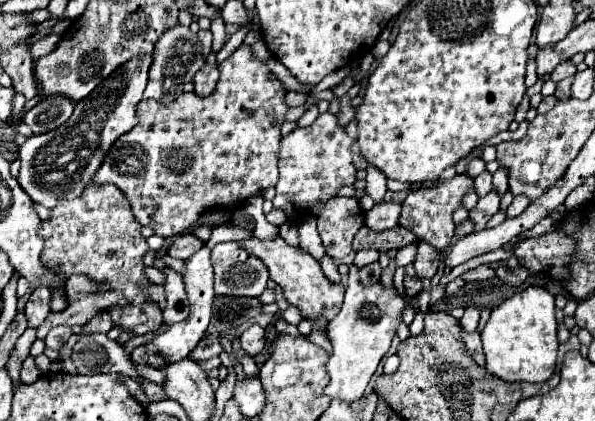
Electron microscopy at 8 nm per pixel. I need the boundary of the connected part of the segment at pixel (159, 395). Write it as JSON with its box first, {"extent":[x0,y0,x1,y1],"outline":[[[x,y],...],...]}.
{"extent":[139,379,167,403],"outline":[[[141,379],[141,381],[139,381],[139,385],[141,385],[141,389],[145,391],[145,395],[149,397],[149,401],[151,401],[151,403],[167,399],[167,397],[165,397],[165,393],[163,393],[163,389],[161,389],[161,385],[151,383],[151,381],[147,381],[147,379]]]}

